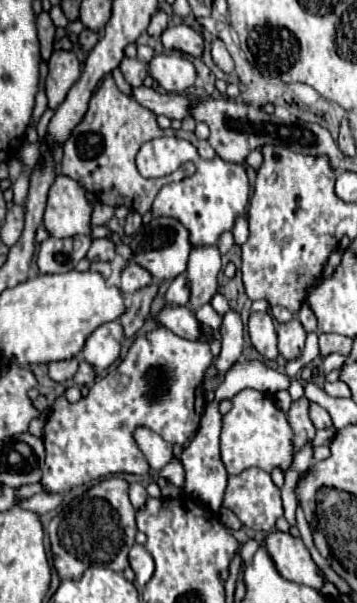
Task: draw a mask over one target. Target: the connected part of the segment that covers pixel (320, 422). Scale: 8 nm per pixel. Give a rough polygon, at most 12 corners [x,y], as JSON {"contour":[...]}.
{"contour":[[317,403],[309,405],[309,417],[317,429],[331,427],[331,417]]}

